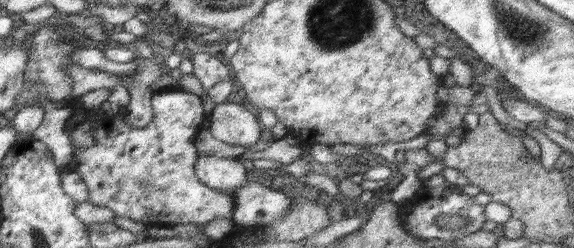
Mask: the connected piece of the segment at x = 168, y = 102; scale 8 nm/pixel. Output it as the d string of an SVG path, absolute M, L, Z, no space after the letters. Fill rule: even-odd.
M170 88L153 91L152 96L150 97L150 104L153 110L152 122L150 122L146 128L140 129L130 126L130 124L126 122L127 118L124 117L124 114L128 113L127 108L123 113L121 111L118 113L104 112L101 108L98 111L87 111L79 103L76 103L71 108L71 110L75 111L71 114L70 126L78 126L82 125L82 123L92 123L92 126L94 126L94 128L92 128L92 137L94 137L96 144L88 147L74 147L74 160L72 160L70 166L63 168L64 172L78 172L88 189L88 203L109 208L116 217L128 217L136 222L142 222L142 224L145 225L171 226L177 224L199 224L210 222L211 220L214 220L214 218L231 218L235 212L236 204L236 200L233 196L224 194L224 192L220 192L220 190L210 188L210 186L205 185L204 182L200 180L199 175L195 174L196 162L199 162L200 160L200 132L204 130L204 122L210 121L210 114L204 113L204 98L202 98L200 94L192 93L192 90Z

